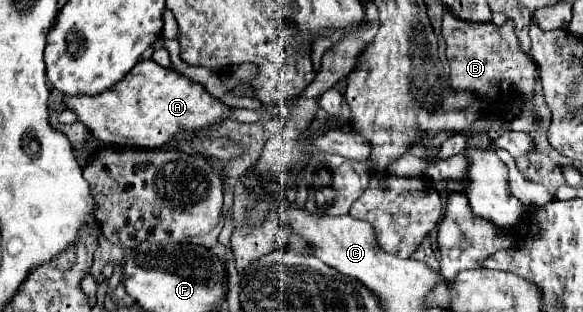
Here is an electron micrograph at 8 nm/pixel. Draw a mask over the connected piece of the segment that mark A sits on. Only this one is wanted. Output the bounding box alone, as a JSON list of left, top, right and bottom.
[64,59,234,147]

